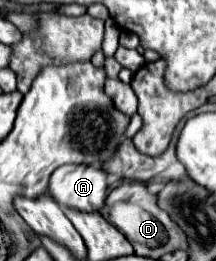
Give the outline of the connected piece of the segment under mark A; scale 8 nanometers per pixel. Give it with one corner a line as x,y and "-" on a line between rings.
62,165
50,177
48,195
62,207
94,213
106,201
106,173
90,165

